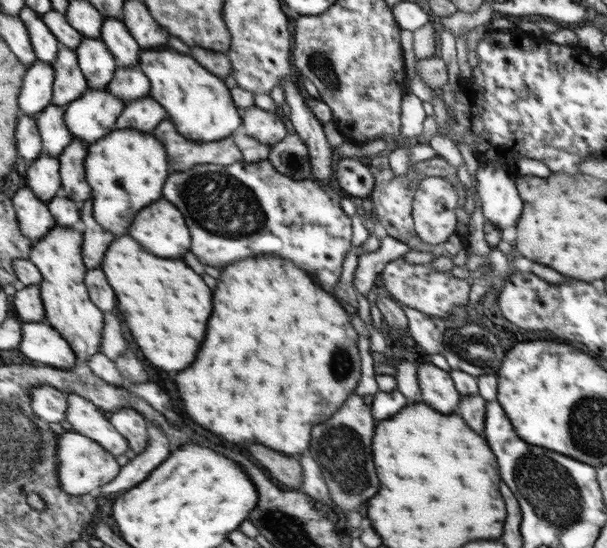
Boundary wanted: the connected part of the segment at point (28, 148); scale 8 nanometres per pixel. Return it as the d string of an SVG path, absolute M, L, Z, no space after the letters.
M21 115L17 123L16 138L19 154L25 162L30 163L44 154L37 117Z

